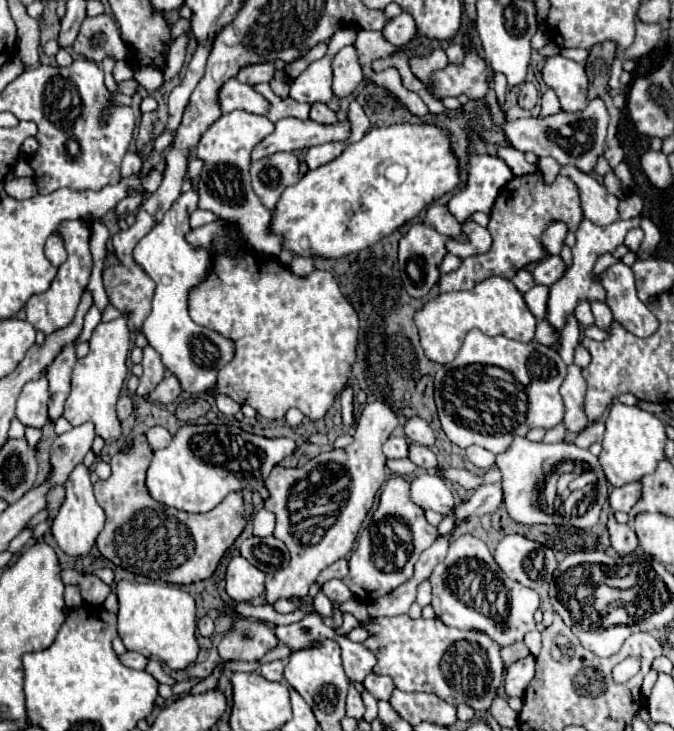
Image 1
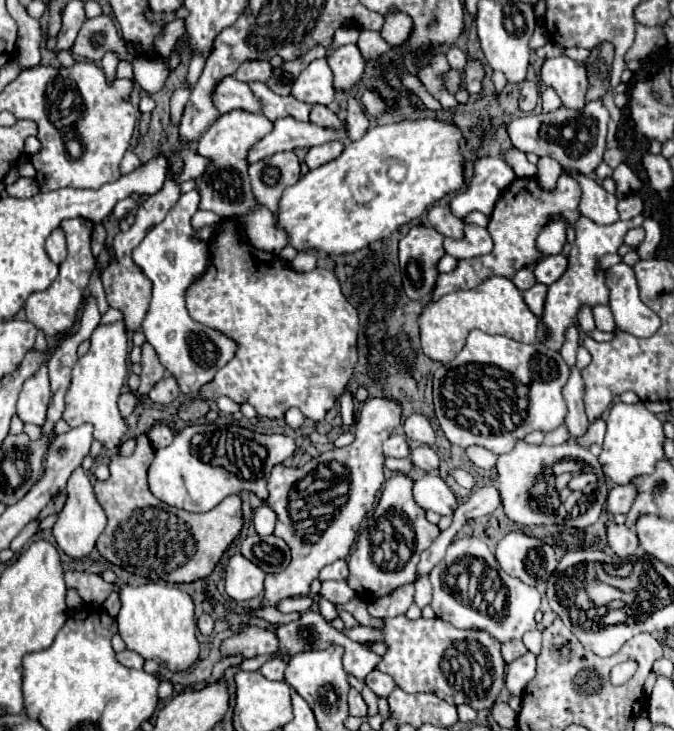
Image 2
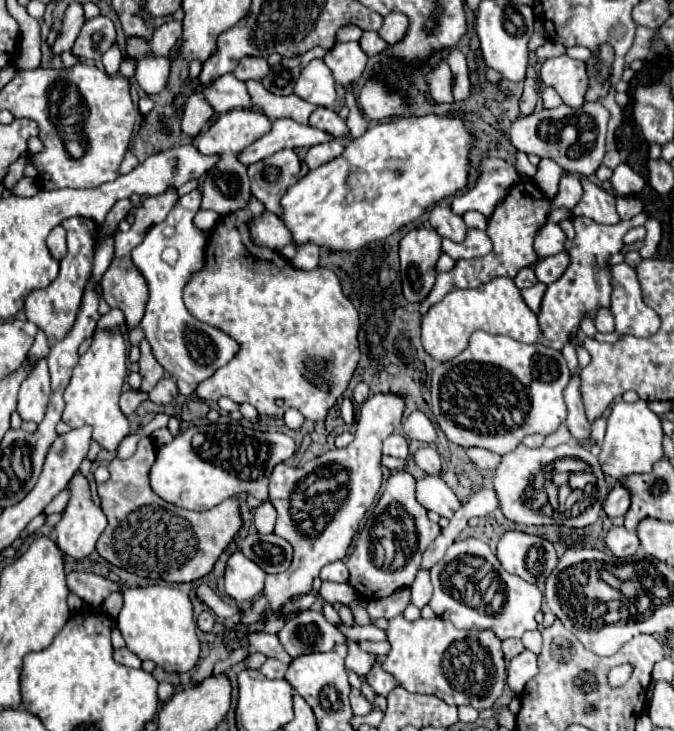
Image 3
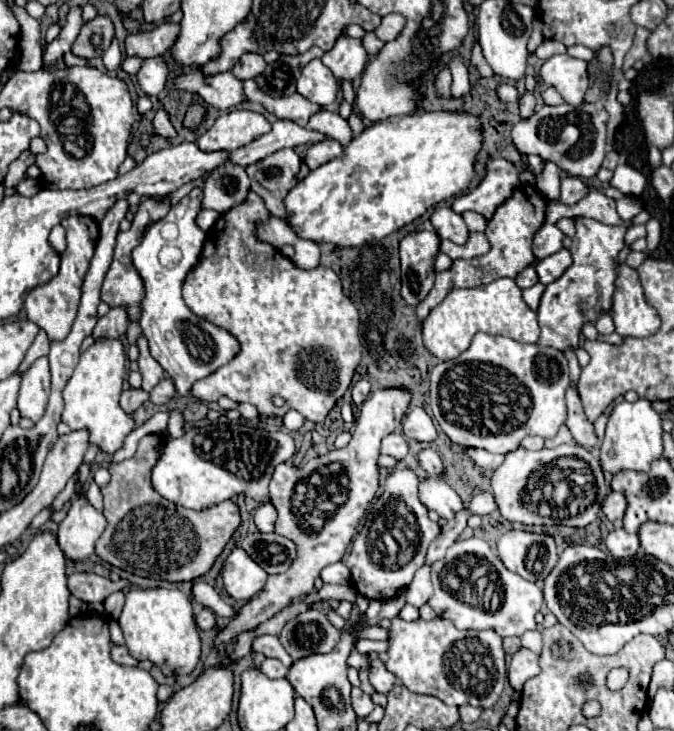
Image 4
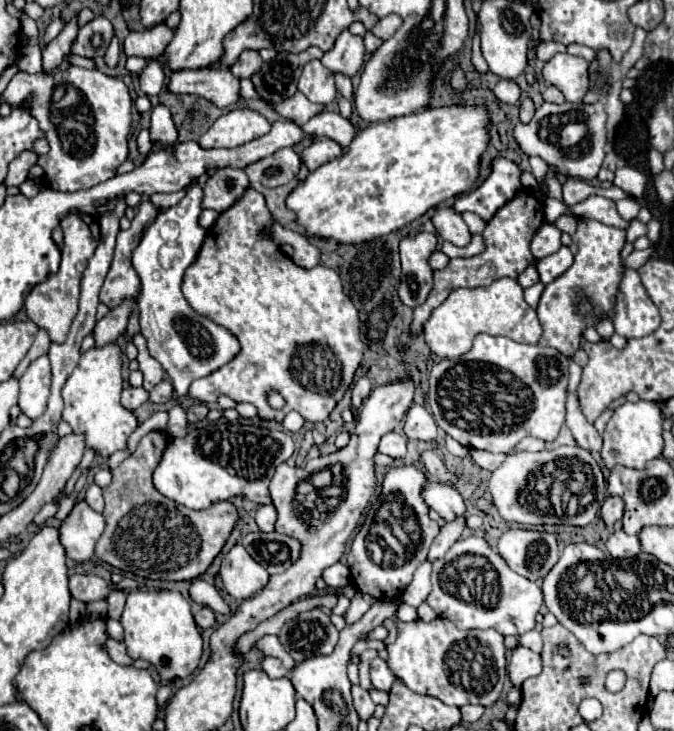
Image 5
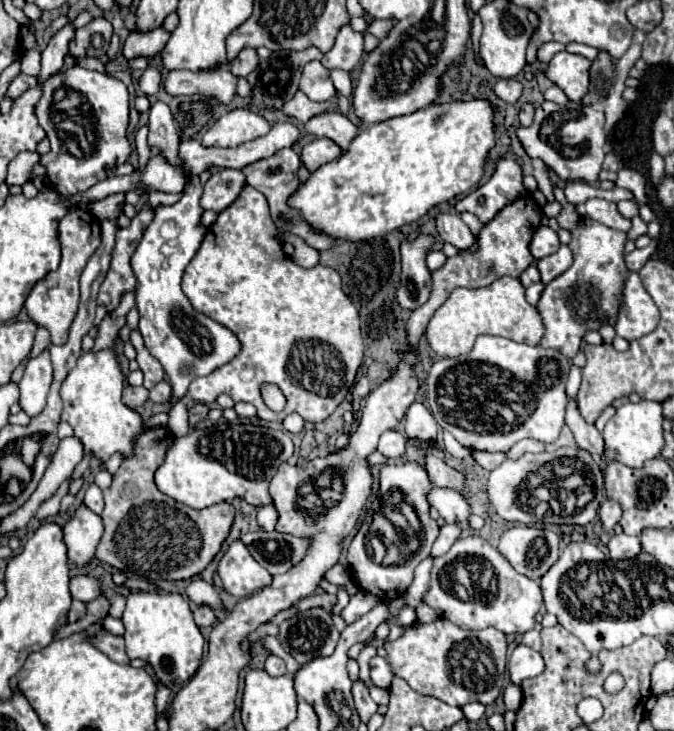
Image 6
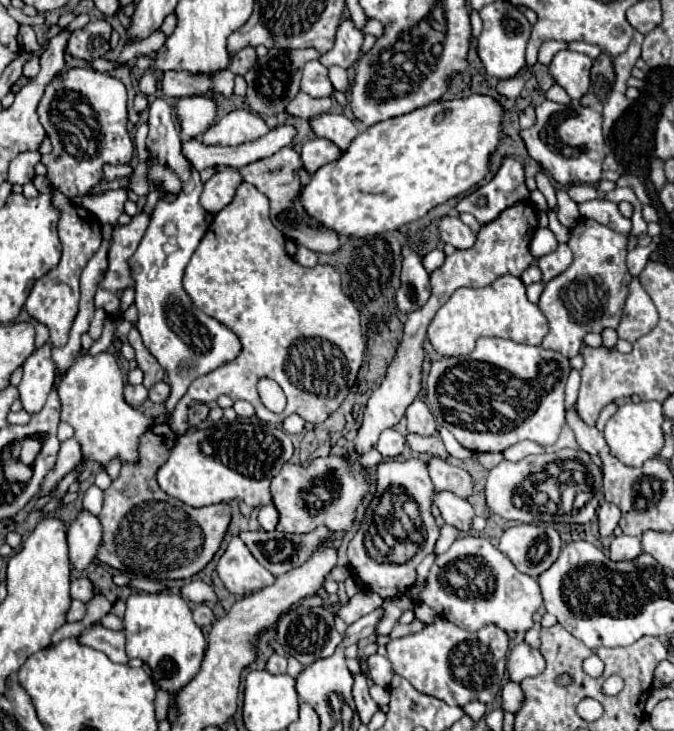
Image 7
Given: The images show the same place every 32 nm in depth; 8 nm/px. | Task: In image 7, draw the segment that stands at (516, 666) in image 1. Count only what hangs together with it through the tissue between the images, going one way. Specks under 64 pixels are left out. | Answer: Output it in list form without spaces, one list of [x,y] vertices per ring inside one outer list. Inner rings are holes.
[[[520,640],[518,644],[512,646],[510,656],[508,656],[510,680],[522,682],[524,678],[538,676],[544,670],[544,666],[546,666],[546,660],[540,654],[540,650],[528,646],[524,640]]]

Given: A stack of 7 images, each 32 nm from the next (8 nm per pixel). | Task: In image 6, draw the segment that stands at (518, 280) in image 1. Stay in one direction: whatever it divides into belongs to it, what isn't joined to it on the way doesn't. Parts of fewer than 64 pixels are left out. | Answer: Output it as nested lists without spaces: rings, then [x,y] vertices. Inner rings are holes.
[[[534,264],[528,266],[528,268],[522,272],[520,282],[522,282],[524,286],[530,286],[530,284],[534,284],[534,282],[540,282],[540,272],[538,272],[538,268],[536,268]]]

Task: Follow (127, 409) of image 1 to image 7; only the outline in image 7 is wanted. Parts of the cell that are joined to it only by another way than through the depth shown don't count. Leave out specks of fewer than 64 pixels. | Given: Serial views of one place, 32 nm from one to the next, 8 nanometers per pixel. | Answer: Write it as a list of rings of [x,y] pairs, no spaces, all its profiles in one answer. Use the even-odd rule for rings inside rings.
[[[126,384],[126,388],[124,388],[124,398],[126,398],[126,402],[130,404],[130,406],[140,406],[144,400],[146,400],[146,396],[148,396],[148,390],[142,386],[142,384],[138,384],[138,386],[132,386],[132,384]]]

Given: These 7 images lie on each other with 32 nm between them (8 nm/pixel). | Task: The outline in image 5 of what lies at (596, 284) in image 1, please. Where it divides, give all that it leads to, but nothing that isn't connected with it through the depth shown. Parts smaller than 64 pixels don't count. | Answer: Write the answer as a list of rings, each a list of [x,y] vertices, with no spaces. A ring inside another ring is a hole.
[[[578,218],[578,228],[572,234],[570,244],[574,264],[544,288],[540,304],[536,308],[540,324],[544,328],[544,334],[538,342],[540,346],[556,348],[564,356],[572,358],[580,348],[580,340],[586,328],[594,328],[602,318],[614,318],[616,296],[620,290],[620,280],[624,276],[624,262],[620,258],[624,242],[624,230],[610,228],[590,218]],[[582,298],[588,300],[588,306],[582,306]]]

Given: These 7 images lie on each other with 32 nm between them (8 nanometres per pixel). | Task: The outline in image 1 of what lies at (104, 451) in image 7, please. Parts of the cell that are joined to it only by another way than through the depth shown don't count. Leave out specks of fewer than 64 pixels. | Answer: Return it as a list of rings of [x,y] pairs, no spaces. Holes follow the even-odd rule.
[[[120,316],[112,322],[100,322],[90,338],[90,352],[80,358],[72,370],[72,390],[66,398],[64,418],[72,426],[92,422],[96,426],[96,436],[106,444],[116,442],[122,436],[122,422],[116,412],[116,402],[126,380],[128,368],[126,358],[130,350],[130,334],[126,328],[126,316]]]

